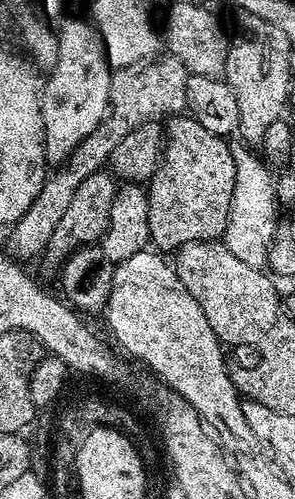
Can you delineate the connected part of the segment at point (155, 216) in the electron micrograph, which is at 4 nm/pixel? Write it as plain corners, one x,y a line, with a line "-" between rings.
173,116
164,123
161,159
147,183
149,196
149,237
158,251
176,251
191,241
220,239
227,228
228,208
235,192
235,160
230,143
222,135
209,134
191,116

